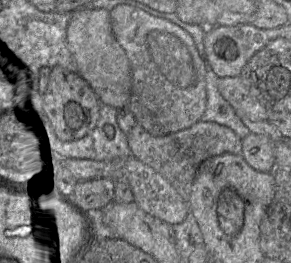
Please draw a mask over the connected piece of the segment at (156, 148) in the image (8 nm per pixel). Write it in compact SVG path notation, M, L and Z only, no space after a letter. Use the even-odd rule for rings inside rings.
M202 120L186 129L159 137L150 135L136 123L127 134L127 143L130 155L161 175L185 202L189 201L193 180L203 161L223 153L242 154L242 138L231 128Z

